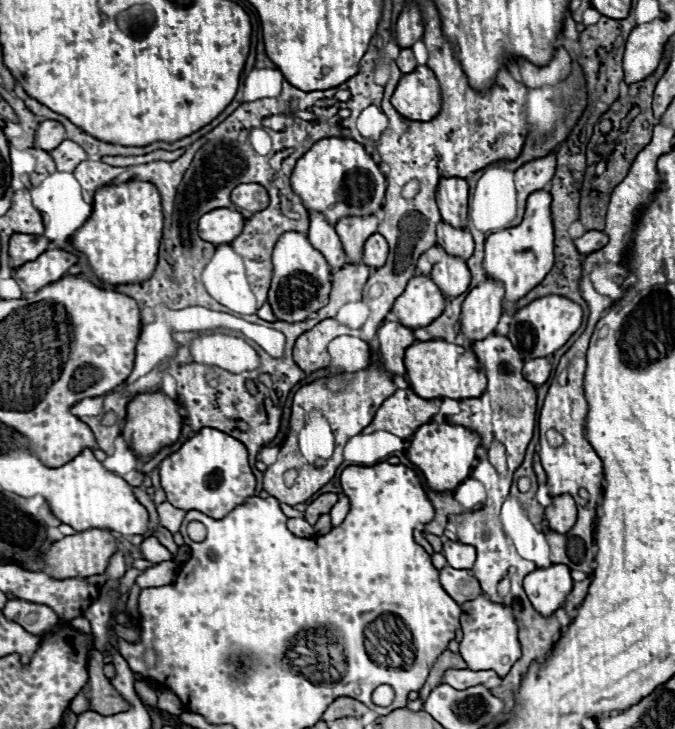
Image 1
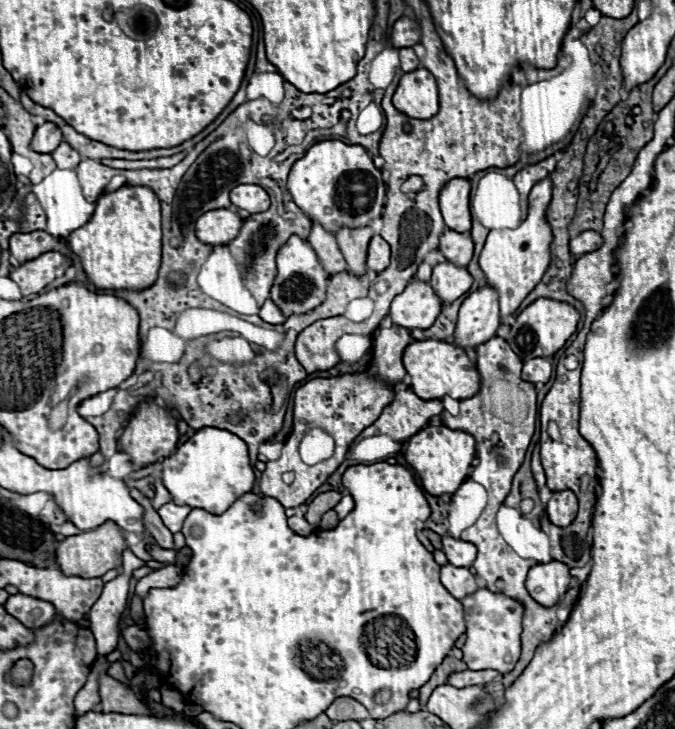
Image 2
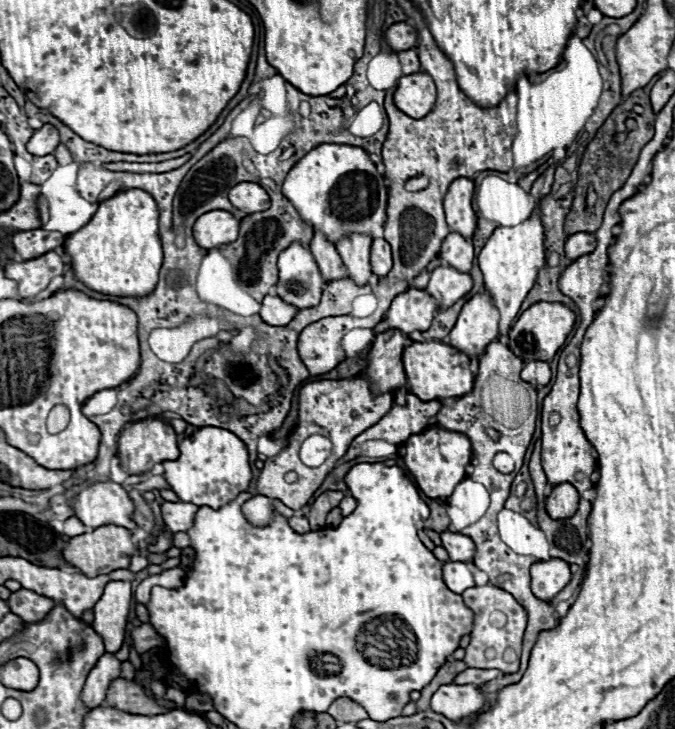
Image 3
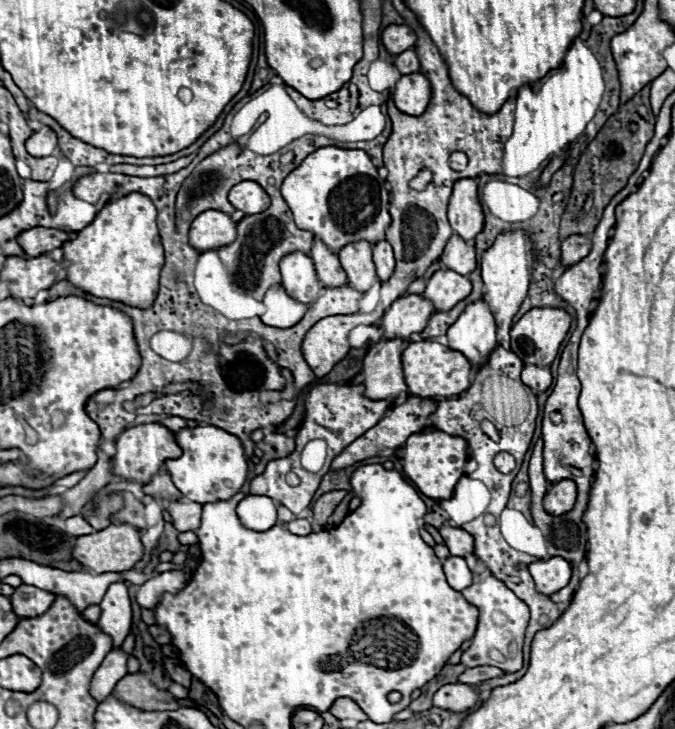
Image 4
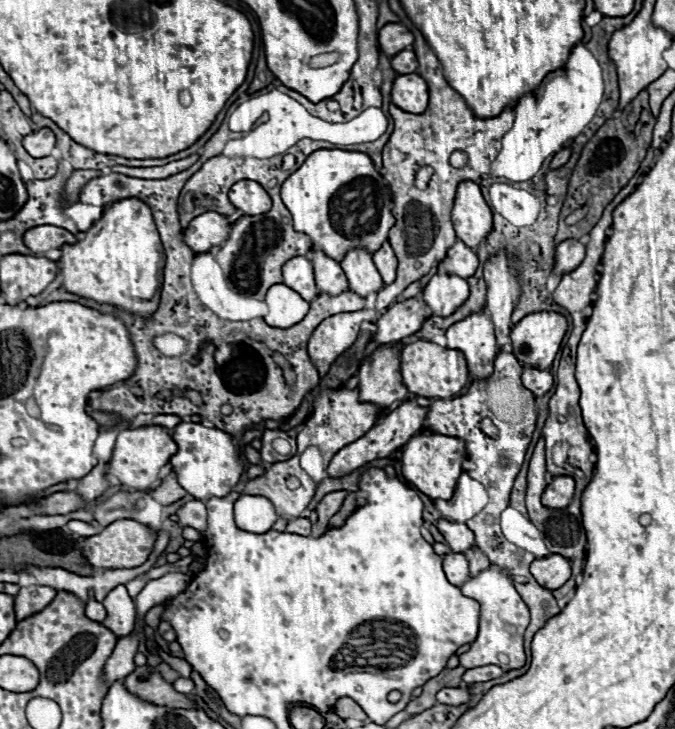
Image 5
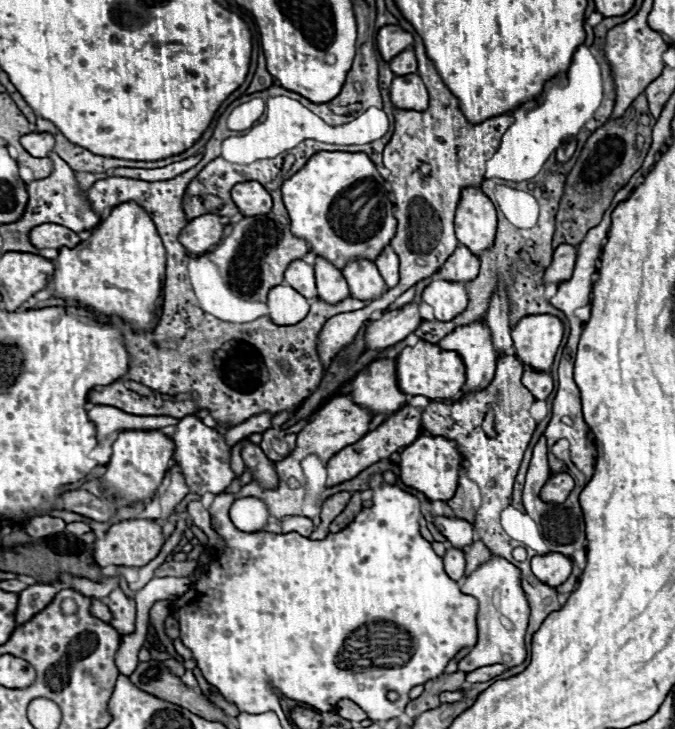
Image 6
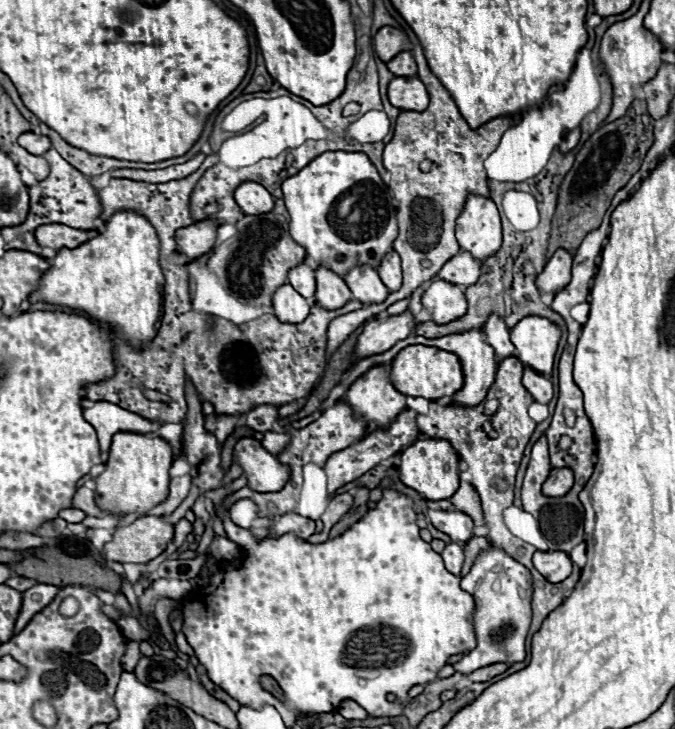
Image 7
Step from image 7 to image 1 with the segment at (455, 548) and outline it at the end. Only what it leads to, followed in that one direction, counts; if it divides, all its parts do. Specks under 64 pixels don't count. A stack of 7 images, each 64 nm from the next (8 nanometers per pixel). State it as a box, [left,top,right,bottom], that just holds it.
[440,566,480,604]

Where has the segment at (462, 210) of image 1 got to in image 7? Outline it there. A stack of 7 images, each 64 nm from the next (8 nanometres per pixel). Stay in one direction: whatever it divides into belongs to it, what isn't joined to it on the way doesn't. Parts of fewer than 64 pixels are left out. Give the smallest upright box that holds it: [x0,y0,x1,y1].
[456,196,502,262]

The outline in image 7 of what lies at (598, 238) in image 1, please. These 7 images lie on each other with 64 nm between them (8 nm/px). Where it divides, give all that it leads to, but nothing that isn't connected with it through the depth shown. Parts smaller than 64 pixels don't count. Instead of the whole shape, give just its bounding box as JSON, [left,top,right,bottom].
[536,248,572,294]

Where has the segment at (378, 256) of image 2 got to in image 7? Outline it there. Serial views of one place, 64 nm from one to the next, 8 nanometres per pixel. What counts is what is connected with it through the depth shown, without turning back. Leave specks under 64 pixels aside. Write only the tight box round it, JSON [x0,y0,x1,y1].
[378,250,402,292]

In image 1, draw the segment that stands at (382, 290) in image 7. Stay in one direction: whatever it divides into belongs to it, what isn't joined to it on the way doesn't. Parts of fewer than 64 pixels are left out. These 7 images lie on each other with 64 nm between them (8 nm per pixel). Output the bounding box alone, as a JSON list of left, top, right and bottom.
[336,216,378,264]

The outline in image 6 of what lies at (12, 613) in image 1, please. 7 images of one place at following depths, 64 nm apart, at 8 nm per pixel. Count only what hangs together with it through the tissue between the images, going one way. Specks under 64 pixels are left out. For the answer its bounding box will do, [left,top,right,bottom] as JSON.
[16,584,58,624]

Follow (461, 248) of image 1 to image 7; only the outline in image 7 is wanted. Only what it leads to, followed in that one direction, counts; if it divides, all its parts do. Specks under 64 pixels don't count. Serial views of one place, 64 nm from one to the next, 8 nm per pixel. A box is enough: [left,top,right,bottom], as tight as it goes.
[436,252,480,290]

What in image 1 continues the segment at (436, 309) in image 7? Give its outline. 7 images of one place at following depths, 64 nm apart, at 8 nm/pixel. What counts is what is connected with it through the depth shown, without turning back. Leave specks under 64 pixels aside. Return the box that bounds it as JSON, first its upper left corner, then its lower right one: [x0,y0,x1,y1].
[430,248,470,300]

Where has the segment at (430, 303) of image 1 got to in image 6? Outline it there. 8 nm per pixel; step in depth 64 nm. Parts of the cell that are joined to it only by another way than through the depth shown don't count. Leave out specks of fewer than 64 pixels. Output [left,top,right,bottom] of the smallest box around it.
[364,304,420,350]

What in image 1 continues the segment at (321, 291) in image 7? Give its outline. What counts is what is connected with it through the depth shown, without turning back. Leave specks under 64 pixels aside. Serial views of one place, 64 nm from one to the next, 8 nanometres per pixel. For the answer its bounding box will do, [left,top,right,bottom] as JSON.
[308,214,346,272]

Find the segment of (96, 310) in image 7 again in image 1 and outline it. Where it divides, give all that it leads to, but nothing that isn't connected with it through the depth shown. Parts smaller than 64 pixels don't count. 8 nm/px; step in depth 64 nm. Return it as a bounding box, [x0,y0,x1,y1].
[70,180,164,286]

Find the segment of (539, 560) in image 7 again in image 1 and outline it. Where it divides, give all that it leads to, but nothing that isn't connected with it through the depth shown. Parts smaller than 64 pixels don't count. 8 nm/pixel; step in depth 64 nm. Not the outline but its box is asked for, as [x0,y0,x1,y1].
[524,564,574,616]

